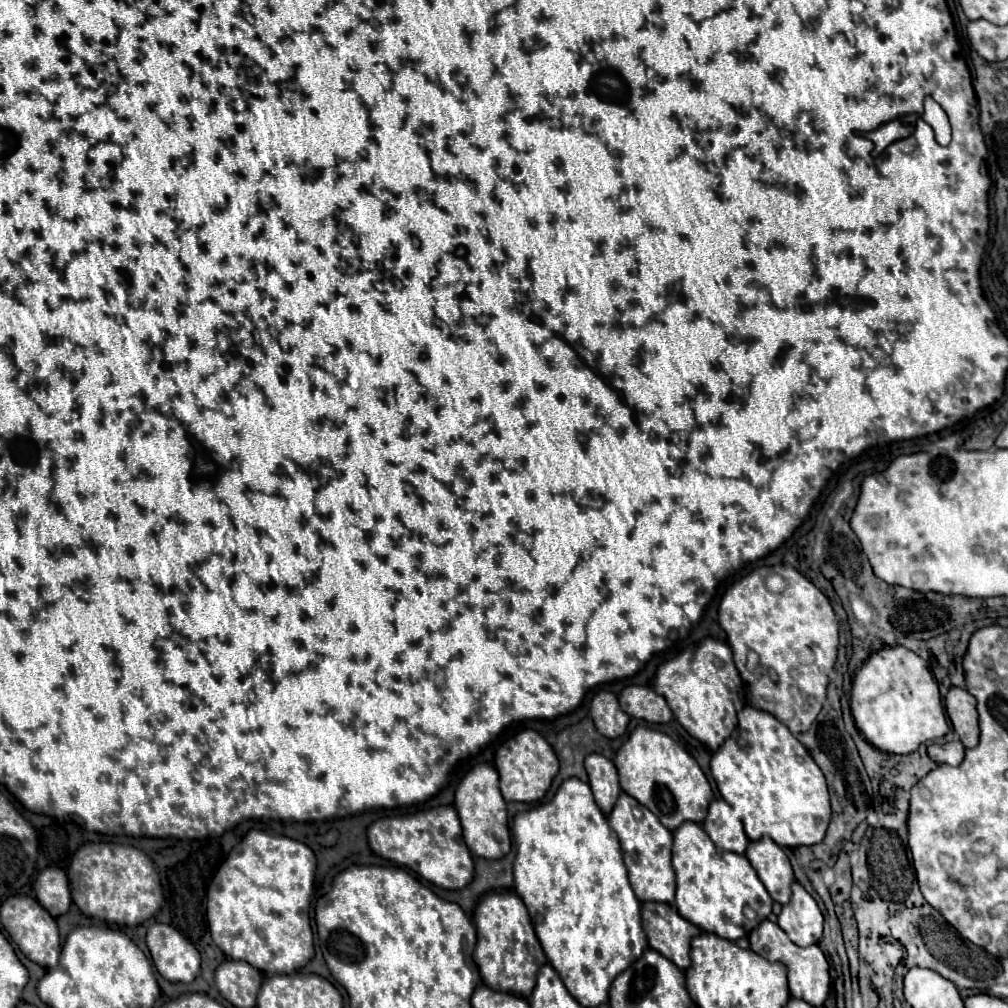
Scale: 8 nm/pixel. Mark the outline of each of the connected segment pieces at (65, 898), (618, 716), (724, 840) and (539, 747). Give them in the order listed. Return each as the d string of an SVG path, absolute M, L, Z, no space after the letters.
M48 867L36 877L34 893L40 905L44 905L48 913L52 913L52 917L64 915L72 903L68 877L62 869L56 869L56 867Z
M610 691L596 693L590 705L590 715L594 719L596 729L608 739L622 737L630 721L630 717L620 709L616 695Z
M722 799L710 803L708 817L702 823L702 829L720 851L732 851L742 855L750 843L742 829L742 821L732 815L732 807Z
M524 729L518 735L514 735L512 739L508 739L498 751L496 751L496 761L494 761L498 773L500 773L500 791L502 797L506 801L524 801L524 803L532 803L532 801L540 801L546 791L552 785L552 779L558 773L558 759L552 751L552 747L546 743L546 739L532 731L532 729Z

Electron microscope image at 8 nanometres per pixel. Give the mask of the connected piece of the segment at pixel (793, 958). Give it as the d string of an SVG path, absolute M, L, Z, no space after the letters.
M764 919L760 921L760 925L748 935L750 941L750 949L758 955L762 955L768 961L780 961L786 965L788 969L788 989L790 995L802 1001L808 1001L810 1005L822 1007L828 993L830 993L830 965L824 957L824 953L820 951L818 945L808 945L808 947L798 947L794 945L788 935L772 921Z

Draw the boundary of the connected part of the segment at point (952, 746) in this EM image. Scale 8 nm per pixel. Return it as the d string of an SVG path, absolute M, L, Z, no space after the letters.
M950 741L944 745L934 743L928 747L928 755L936 763L948 763L948 765L960 765L964 759L964 751L966 751L966 747L960 741Z

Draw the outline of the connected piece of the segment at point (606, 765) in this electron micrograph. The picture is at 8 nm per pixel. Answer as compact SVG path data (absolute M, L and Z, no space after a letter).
M592 753L584 761L586 773L588 773L588 783L592 787L596 805L604 815L610 815L618 795L620 795L620 783L618 783L618 773L616 767L610 759L604 755Z

